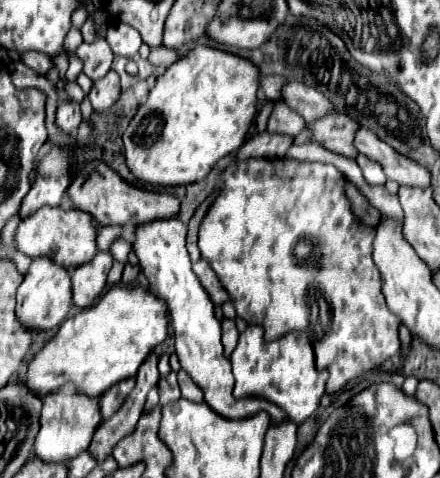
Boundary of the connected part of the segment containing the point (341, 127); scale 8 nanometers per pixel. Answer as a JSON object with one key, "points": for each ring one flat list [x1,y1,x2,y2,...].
{"points":[[332,113,328,117,322,117,308,125,314,131,312,141,326,145,330,151,342,153,346,157,356,159,356,147,352,145,356,137,356,129,360,129,360,123,344,113]]}

